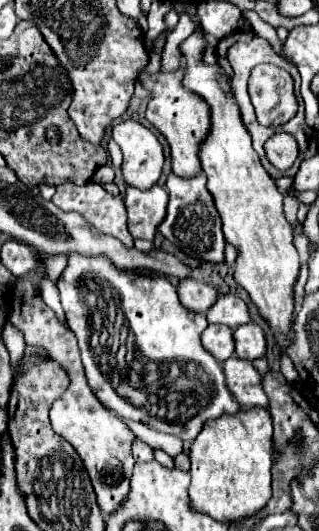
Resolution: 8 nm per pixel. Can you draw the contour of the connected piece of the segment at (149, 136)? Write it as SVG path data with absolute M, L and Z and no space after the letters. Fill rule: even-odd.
M126 120L112 128L112 138L124 154L122 174L126 184L150 190L162 172L164 152L158 138L140 122Z

